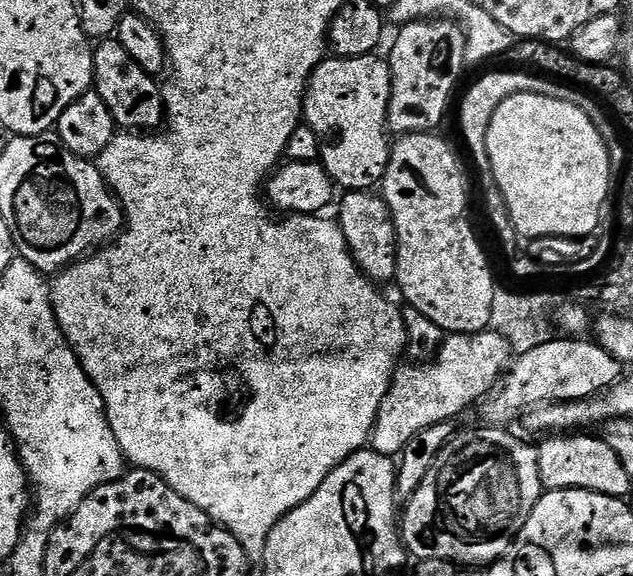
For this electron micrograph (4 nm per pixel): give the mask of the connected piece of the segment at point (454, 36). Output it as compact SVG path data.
M421 19L398 28L391 43L391 100L387 126L396 136L431 133L443 119L447 102L467 63L467 38L458 23L444 19Z

